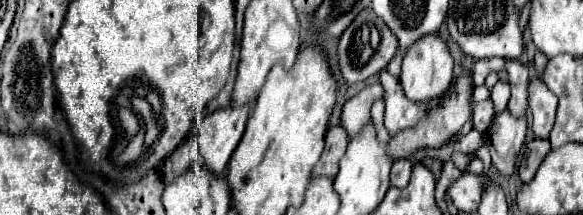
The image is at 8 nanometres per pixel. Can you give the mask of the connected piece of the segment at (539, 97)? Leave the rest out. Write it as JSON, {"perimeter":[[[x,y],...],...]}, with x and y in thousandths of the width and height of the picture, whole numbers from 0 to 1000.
{"perimeter":[[[909,367],[906,433],[909,433],[909,507],[916,535],[916,563],[913,563],[916,637],[940,647],[943,600],[950,581],[954,507],[957,507],[957,451],[950,451],[937,414],[933,377],[919,377],[919,367]]]}

